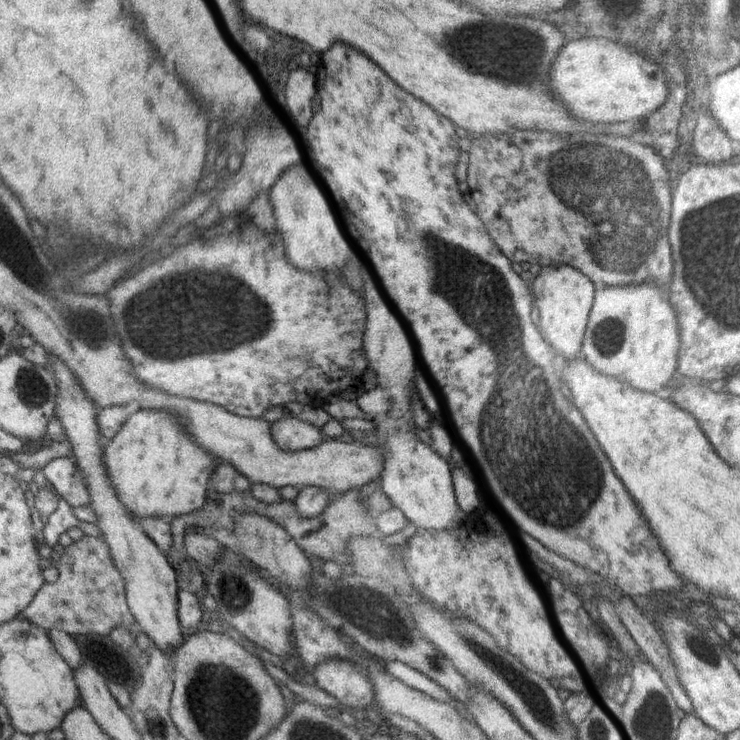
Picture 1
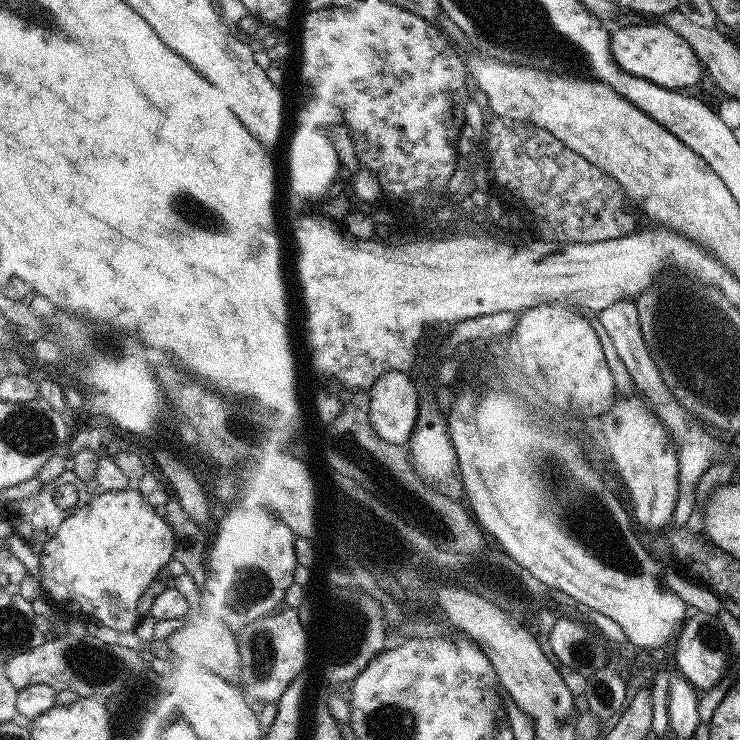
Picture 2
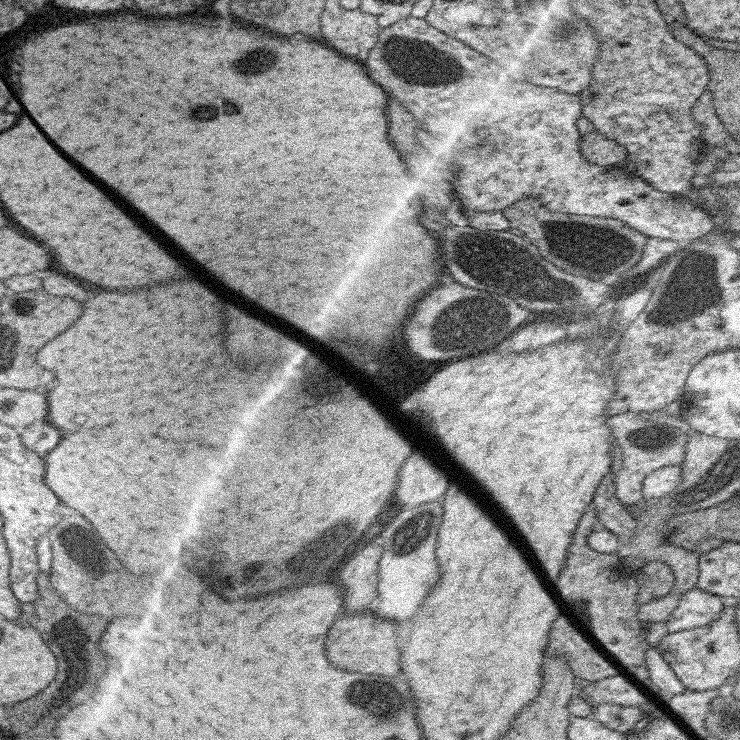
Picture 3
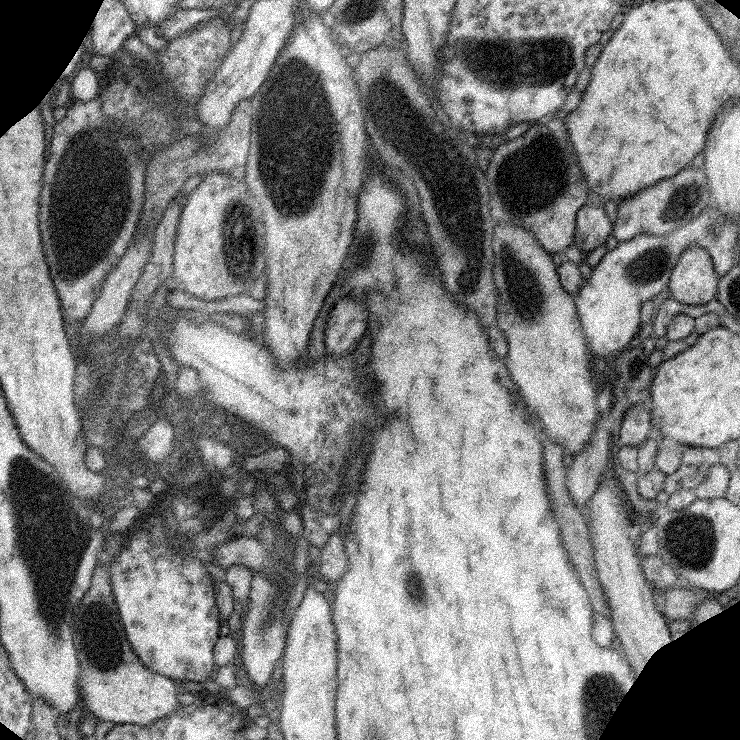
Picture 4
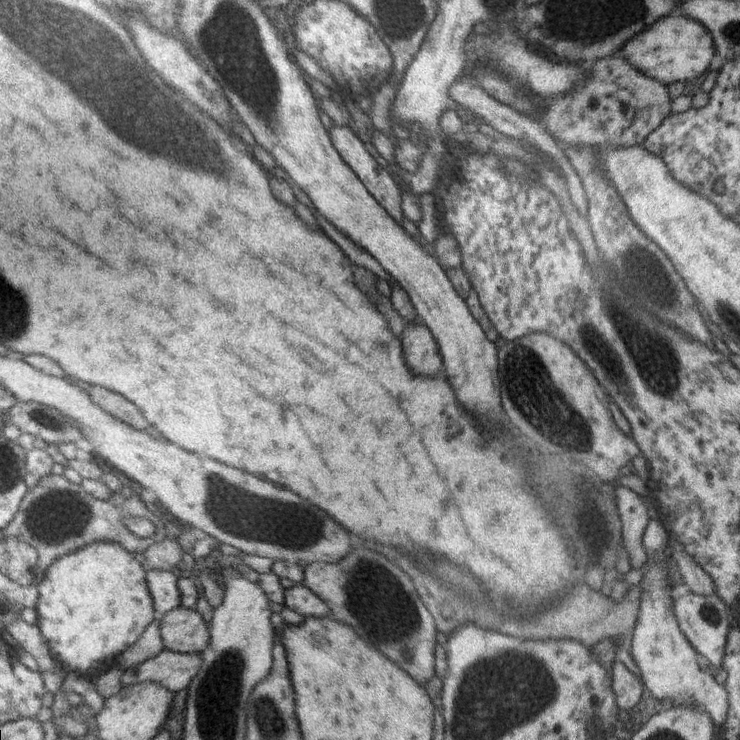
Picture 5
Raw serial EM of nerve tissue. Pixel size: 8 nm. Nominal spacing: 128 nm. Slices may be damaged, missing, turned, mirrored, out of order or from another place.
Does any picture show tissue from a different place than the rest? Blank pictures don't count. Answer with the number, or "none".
3

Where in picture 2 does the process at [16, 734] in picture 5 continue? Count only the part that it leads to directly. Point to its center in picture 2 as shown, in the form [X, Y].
[36, 700]

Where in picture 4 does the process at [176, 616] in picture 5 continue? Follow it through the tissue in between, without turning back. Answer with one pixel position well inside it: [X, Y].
[693, 281]

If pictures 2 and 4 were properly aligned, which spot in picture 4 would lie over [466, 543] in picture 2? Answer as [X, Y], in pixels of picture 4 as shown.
[395, 162]

